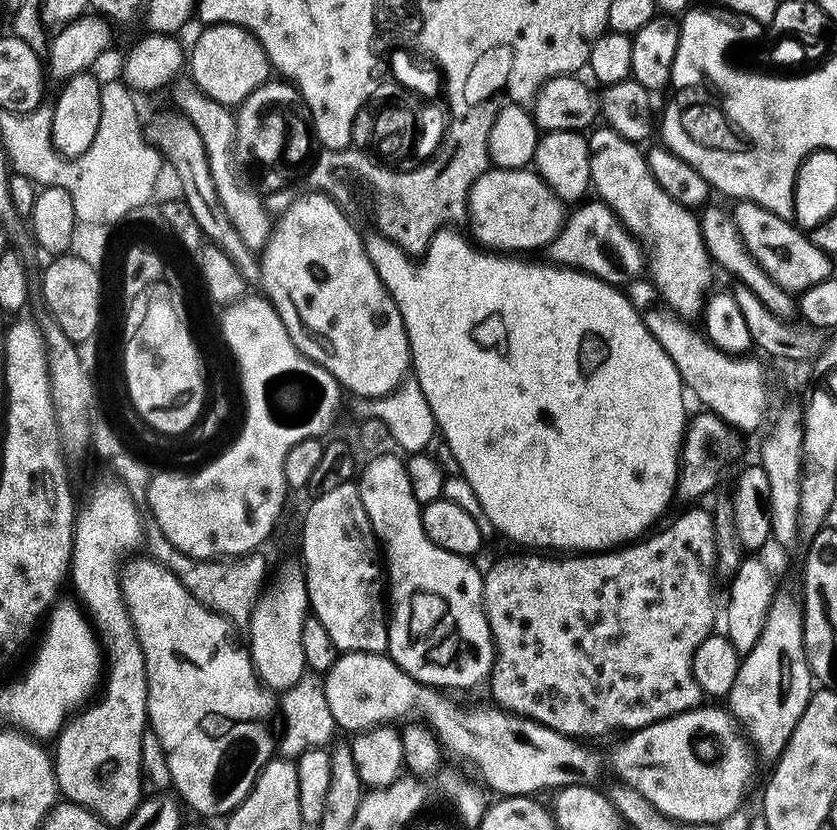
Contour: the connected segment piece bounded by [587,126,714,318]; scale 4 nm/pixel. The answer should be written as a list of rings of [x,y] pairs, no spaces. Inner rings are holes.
[[[607,126],[593,127],[587,133],[587,138],[590,146],[590,178],[595,195],[610,206],[624,227],[640,241],[646,253],[650,280],[659,299],[679,316],[699,317],[713,287],[714,273],[714,263],[703,242],[699,215],[676,202],[658,184],[639,143],[632,143]]]

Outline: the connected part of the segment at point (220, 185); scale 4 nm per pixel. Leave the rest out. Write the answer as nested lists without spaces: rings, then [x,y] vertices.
[[[180,78],[171,85],[172,96],[183,117],[193,124],[194,130],[198,132],[205,147],[206,160],[209,163],[210,175],[217,188],[217,198],[220,206],[224,207],[229,215],[230,222],[242,236],[244,244],[255,252],[261,251],[268,234],[274,227],[273,217],[265,208],[265,201],[259,196],[248,196],[246,189],[240,185],[240,176],[232,163],[236,156],[232,151],[237,151],[236,143],[236,117],[233,109],[222,102],[214,102],[206,95],[191,78]]]

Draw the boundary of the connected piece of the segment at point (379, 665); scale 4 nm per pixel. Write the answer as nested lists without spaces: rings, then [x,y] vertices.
[[[340,652],[336,657],[334,666],[330,666],[330,670],[326,673],[323,673],[322,676],[322,685],[324,689],[324,694],[326,698],[326,703],[330,708],[330,713],[332,713],[334,722],[336,723],[337,729],[343,730],[345,728],[348,731],[348,734],[355,734],[358,732],[365,732],[368,728],[379,728],[381,726],[392,726],[397,722],[395,720],[403,721],[408,717],[418,717],[423,723],[427,724],[429,728],[432,729],[436,734],[436,739],[440,741],[440,747],[445,753],[448,752],[452,756],[457,756],[460,760],[465,760],[468,764],[473,764],[476,767],[476,772],[481,776],[479,779],[482,781],[483,787],[485,789],[500,792],[501,797],[505,796],[532,796],[533,794],[540,794],[536,792],[544,792],[547,788],[552,788],[551,790],[559,790],[570,786],[571,784],[588,784],[589,782],[595,781],[592,780],[600,772],[600,760],[591,752],[590,749],[586,748],[579,739],[573,738],[571,736],[563,736],[561,732],[555,732],[550,730],[546,726],[542,726],[536,720],[527,720],[524,716],[516,716],[512,712],[505,712],[503,708],[499,706],[491,706],[492,708],[463,708],[460,704],[455,704],[451,700],[451,695],[445,694],[443,691],[434,689],[432,687],[425,687],[420,684],[418,681],[415,681],[414,678],[406,674],[406,672],[400,669],[391,658],[382,652]]]

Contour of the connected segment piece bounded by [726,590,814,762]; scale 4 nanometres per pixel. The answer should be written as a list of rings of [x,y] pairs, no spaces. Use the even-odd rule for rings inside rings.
[[[777,591],[754,650],[743,653],[734,686],[726,697],[726,708],[742,726],[753,749],[772,762],[790,742],[790,734],[794,734],[794,726],[798,726],[813,691],[814,677],[804,653],[804,609],[797,597],[795,600],[788,592]]]

